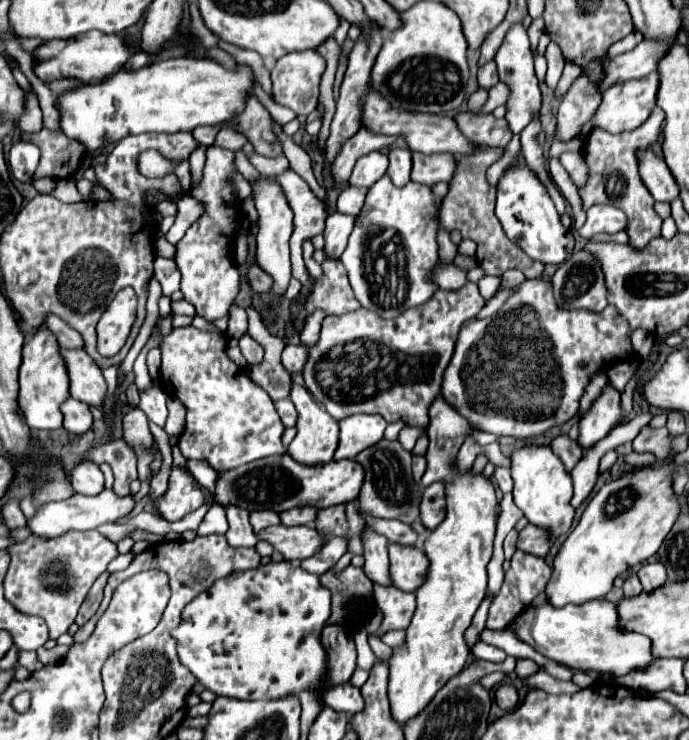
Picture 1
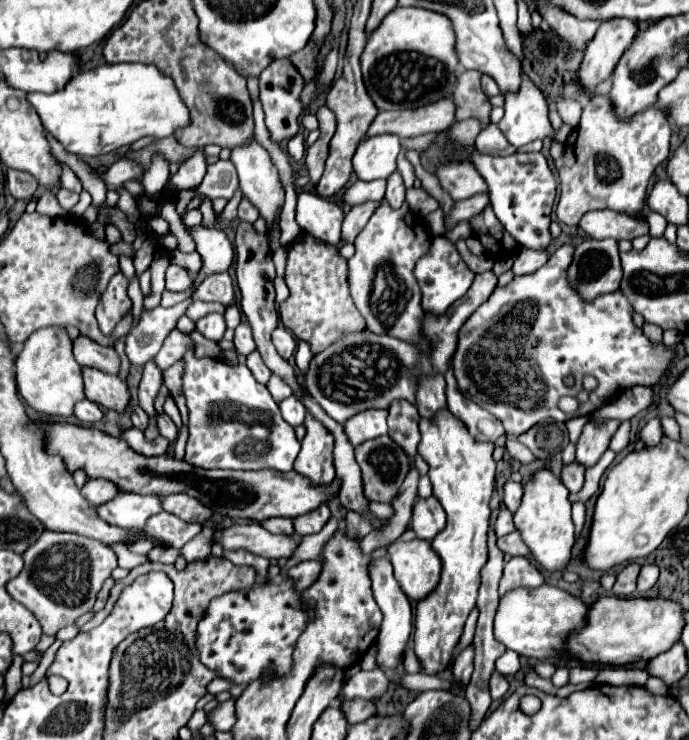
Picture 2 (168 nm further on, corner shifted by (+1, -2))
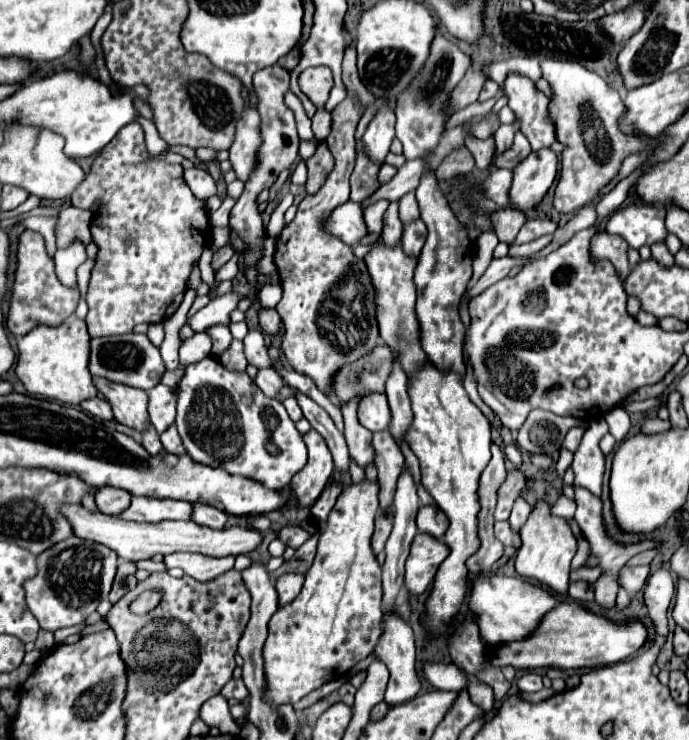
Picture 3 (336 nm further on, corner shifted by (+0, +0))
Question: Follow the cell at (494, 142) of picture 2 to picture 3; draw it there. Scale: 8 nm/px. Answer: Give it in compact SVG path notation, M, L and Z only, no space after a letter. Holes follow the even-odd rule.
M518 132L514 146L496 158L496 166L514 170L516 164L520 164L528 154L530 154L530 142L526 140L526 136L522 132Z

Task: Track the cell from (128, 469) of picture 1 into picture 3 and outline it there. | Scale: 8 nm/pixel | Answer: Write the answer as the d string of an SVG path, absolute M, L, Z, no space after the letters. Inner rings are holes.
M158 384L148 392L150 404L148 404L148 414L150 414L150 424L156 430L166 430L168 426L174 424L176 416L176 390L168 388L164 384Z

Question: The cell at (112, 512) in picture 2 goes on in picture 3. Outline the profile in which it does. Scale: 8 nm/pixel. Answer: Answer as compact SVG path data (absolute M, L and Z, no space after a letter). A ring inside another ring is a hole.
M134 496L130 508L122 514L122 518L134 522L192 520L192 504L184 500L158 500L158 498Z

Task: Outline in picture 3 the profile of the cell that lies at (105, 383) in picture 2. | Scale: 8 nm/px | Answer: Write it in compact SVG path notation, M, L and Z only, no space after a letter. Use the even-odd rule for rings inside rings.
M94 378L94 384L98 392L110 402L114 420L138 432L144 432L150 426L148 412L146 412L148 394L144 390L118 384L118 382L110 382L104 378Z

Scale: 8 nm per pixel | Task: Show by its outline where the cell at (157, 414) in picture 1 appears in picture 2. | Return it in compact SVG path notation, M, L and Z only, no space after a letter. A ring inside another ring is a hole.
M161 412L161 414L157 414L157 428L159 428L159 432L161 432L161 436L165 436L165 438L169 438L171 442L175 440L175 436L177 436L177 428L175 428L175 424L173 424L173 420L165 414L165 412Z

